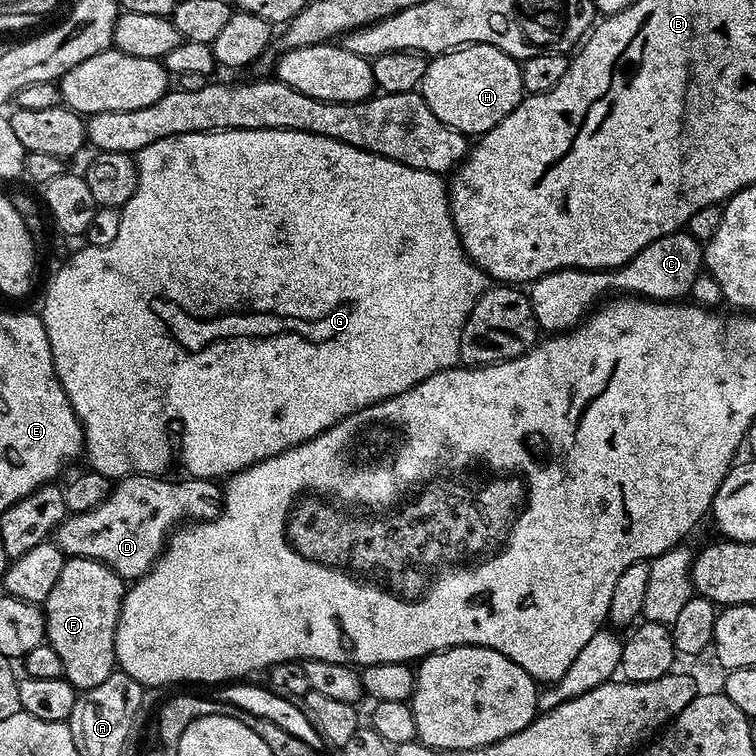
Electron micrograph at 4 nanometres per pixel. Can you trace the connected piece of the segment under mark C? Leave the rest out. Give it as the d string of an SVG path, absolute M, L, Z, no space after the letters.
M681 230L658 238L658 242L643 248L622 268L615 270L564 268L561 272L546 274L531 281L530 299L537 325L543 331L545 328L545 333L559 334L575 328L597 301L609 295L608 288L613 288L616 291L613 293L616 294L631 294L637 298L676 302L687 297L684 295L691 290L699 272L702 272L701 241L699 244L688 230Z

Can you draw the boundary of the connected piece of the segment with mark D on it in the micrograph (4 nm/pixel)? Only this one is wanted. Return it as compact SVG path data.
M129 474L111 485L111 492L100 505L82 513L73 512L64 517L56 527L54 543L63 550L65 557L90 558L110 566L125 582L135 582L152 571L160 553L164 551L168 537L185 522L213 520L224 508L224 489L214 480L168 481L164 476L141 476Z

